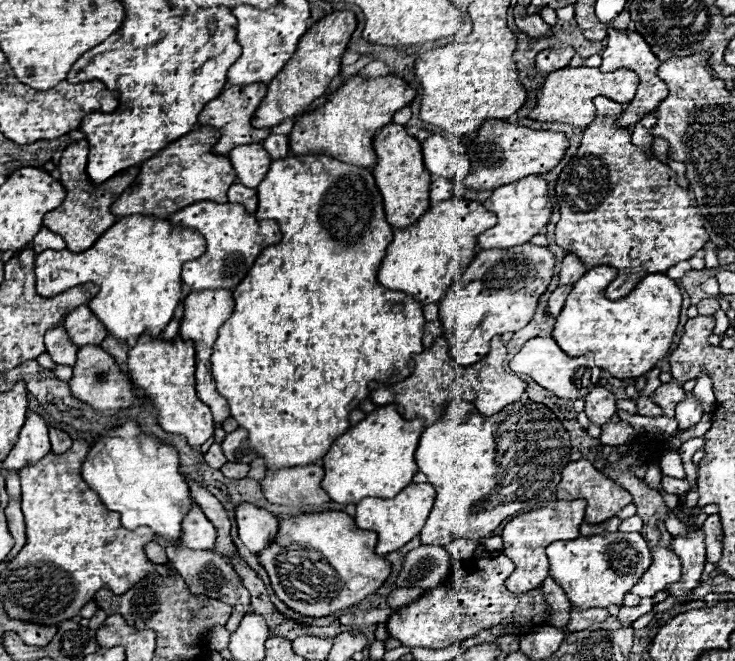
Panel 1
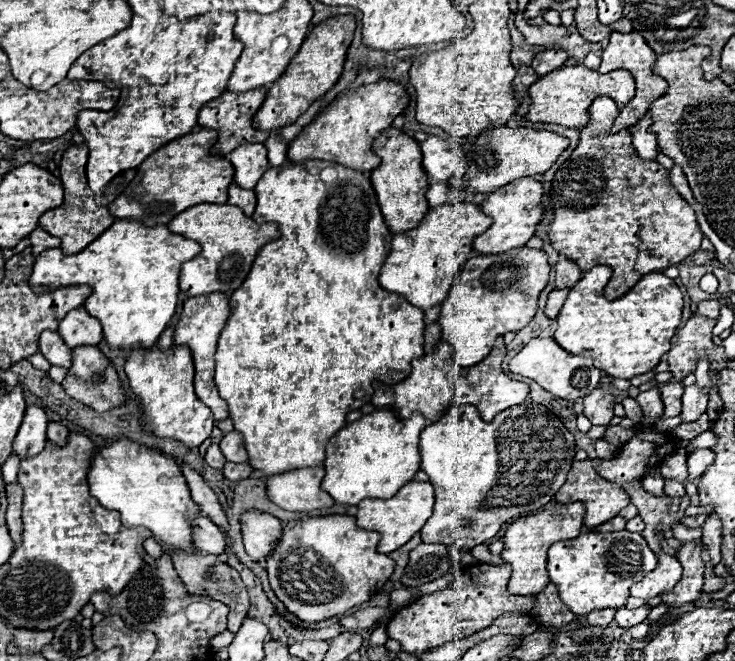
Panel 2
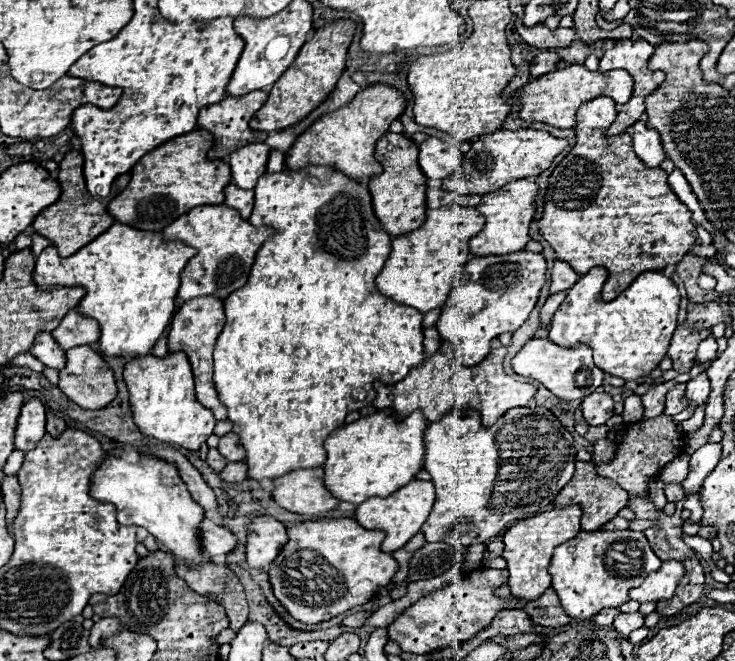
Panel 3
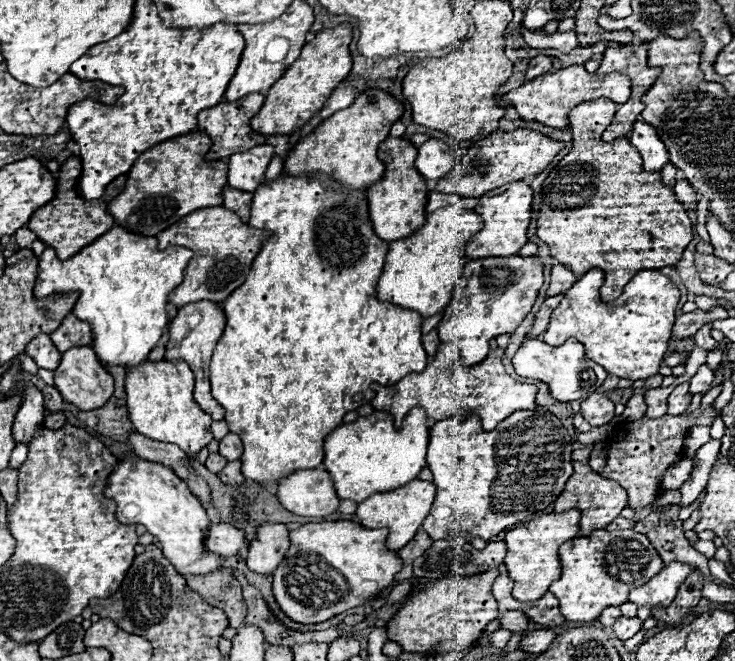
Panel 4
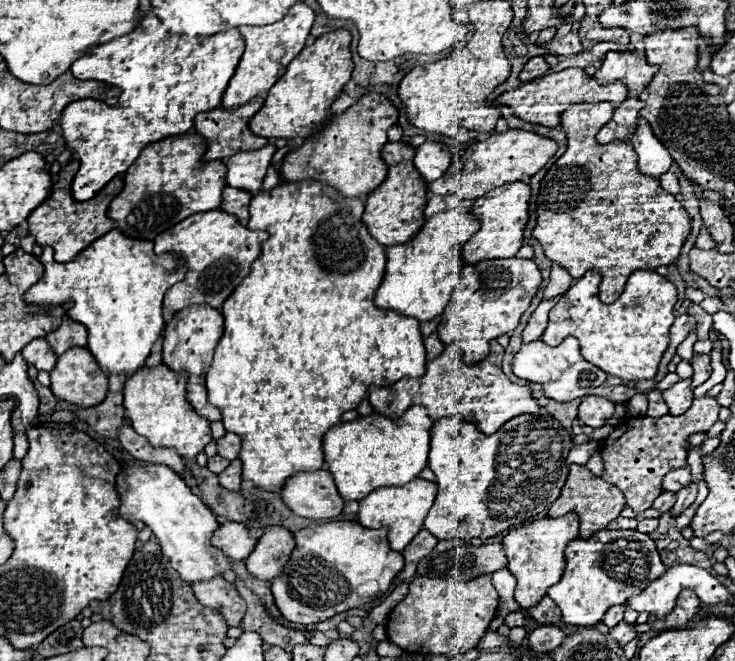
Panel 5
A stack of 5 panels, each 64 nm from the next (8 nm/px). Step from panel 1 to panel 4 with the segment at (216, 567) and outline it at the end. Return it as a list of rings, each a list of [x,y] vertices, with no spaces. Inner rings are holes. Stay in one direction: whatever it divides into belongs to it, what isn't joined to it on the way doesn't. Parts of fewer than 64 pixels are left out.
[[[214,570],[214,574],[186,578],[186,582],[194,592],[204,596],[208,604],[216,606],[218,602],[222,602],[222,606],[218,606],[218,608],[226,612],[226,616],[230,620],[230,628],[240,628],[244,624],[246,602],[242,598],[242,586],[230,572]]]

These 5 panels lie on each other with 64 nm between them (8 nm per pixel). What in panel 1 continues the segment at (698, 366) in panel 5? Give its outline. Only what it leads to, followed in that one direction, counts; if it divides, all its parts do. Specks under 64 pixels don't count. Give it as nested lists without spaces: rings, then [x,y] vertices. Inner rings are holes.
[[[688,392],[686,400],[682,404],[678,404],[678,410],[676,410],[674,418],[678,420],[676,434],[684,432],[684,430],[688,430],[688,428],[692,428],[692,426],[696,426],[700,422],[700,418],[702,418],[702,404]]]

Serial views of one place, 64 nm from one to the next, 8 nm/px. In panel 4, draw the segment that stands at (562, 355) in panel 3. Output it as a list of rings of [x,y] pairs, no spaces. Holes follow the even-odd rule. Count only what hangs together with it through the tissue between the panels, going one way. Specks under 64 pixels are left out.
[[[528,338],[518,348],[518,352],[514,354],[512,364],[514,364],[514,370],[516,370],[518,376],[534,378],[534,380],[540,380],[540,382],[548,384],[550,394],[560,402],[572,402],[572,400],[588,398],[598,386],[602,386],[604,378],[608,376],[608,372],[602,366],[598,366],[596,362],[590,362],[586,358],[584,346],[574,338],[570,338],[562,346],[550,346],[542,340]]]

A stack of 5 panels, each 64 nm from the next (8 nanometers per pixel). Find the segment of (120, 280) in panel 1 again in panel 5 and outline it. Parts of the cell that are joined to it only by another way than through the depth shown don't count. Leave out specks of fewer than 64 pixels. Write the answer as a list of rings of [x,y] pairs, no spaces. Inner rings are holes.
[[[114,228],[110,234],[104,234],[96,242],[92,242],[82,254],[78,254],[72,262],[56,262],[52,248],[44,248],[40,262],[44,266],[42,278],[26,292],[26,302],[30,304],[50,304],[58,306],[66,300],[74,300],[68,316],[76,322],[82,322],[88,328],[88,350],[94,354],[96,362],[108,370],[110,374],[134,374],[140,370],[154,346],[154,342],[162,336],[164,318],[162,318],[162,300],[170,286],[180,282],[186,274],[186,262],[172,254],[154,254],[154,242],[134,242],[134,238],[126,238],[118,234]]]

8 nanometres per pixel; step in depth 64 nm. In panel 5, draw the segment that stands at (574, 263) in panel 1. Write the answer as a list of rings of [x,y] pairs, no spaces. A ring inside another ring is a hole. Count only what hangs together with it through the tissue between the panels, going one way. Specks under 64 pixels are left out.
[[[554,266],[550,272],[550,282],[544,290],[544,300],[566,294],[566,290],[572,286],[572,282],[574,282],[574,278],[568,274],[568,270],[564,270],[562,266]]]

